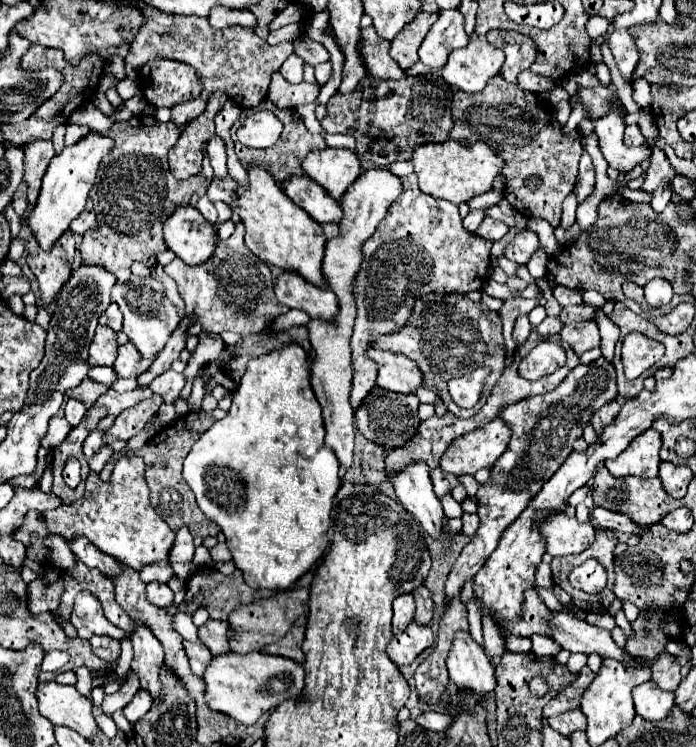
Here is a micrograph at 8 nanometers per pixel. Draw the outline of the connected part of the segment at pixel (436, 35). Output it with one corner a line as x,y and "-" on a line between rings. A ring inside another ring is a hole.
441,10
437,22
427,32
421,48
419,60
429,68
445,66
451,50
463,48
469,42
465,32
465,20
459,10

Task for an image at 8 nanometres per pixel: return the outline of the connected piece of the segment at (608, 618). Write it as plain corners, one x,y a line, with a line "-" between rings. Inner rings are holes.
587,612
585,620
589,624
599,626
599,628
607,628
607,630
613,630
615,628
615,618
611,614
607,614
607,612

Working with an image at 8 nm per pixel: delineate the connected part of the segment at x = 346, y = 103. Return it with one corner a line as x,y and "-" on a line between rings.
439,74
425,76
405,76
401,80
379,80
365,78
351,94
333,94
327,102
327,114
323,118
323,130
327,134
351,134
357,140
357,154
365,162
371,162
379,168
387,168
397,160
411,160
413,150
421,144
443,142
449,138
453,126
451,120
451,98
453,90

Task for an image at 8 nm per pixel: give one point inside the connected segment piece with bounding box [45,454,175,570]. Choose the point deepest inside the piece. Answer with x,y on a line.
117,515

